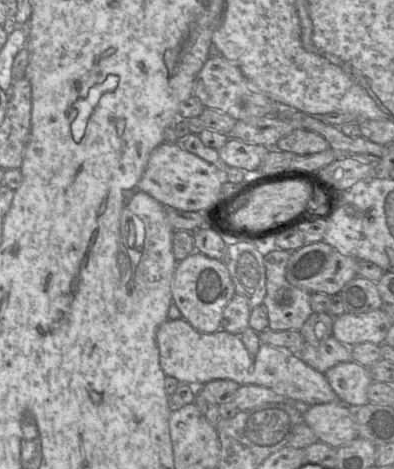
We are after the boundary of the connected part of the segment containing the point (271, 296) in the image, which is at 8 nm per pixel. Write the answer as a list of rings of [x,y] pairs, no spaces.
[[[277,248],[264,256],[267,292],[263,304],[267,309],[269,329],[273,331],[300,330],[313,313],[311,293],[291,285],[286,279],[285,271],[290,255],[291,252]]]

